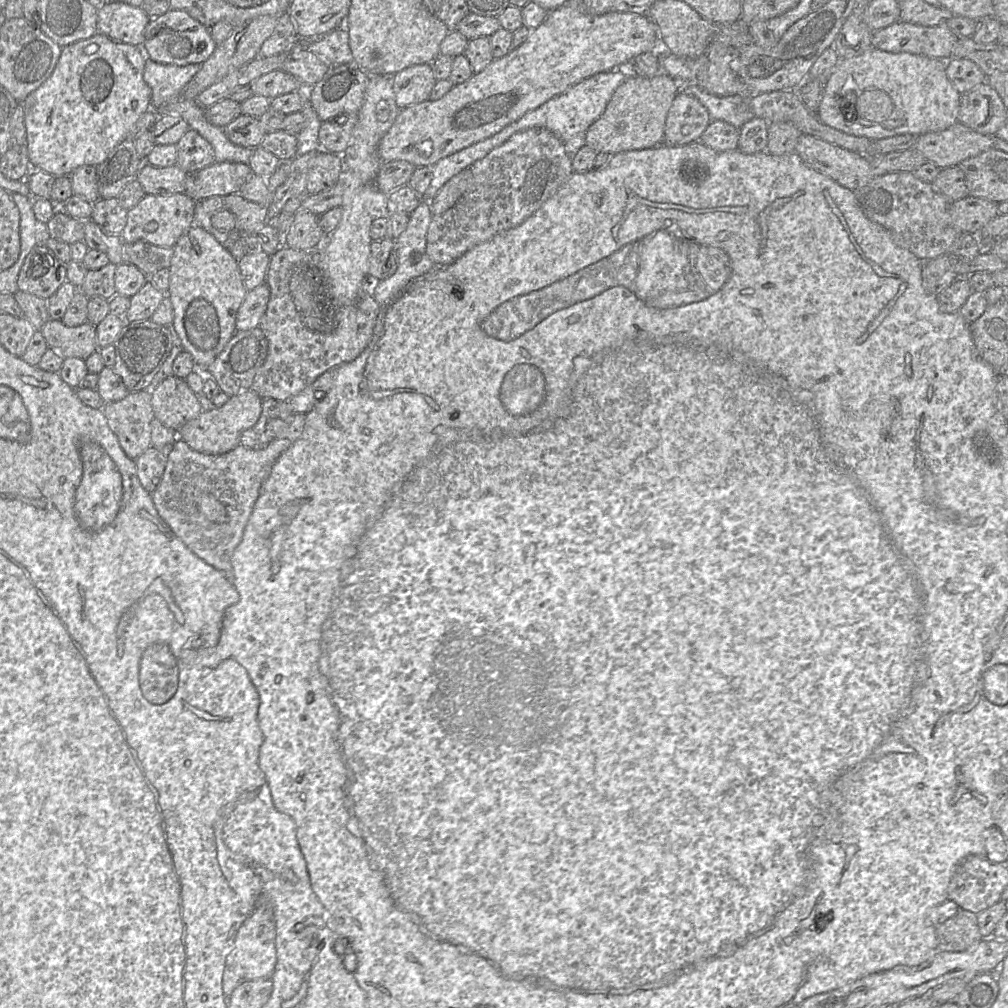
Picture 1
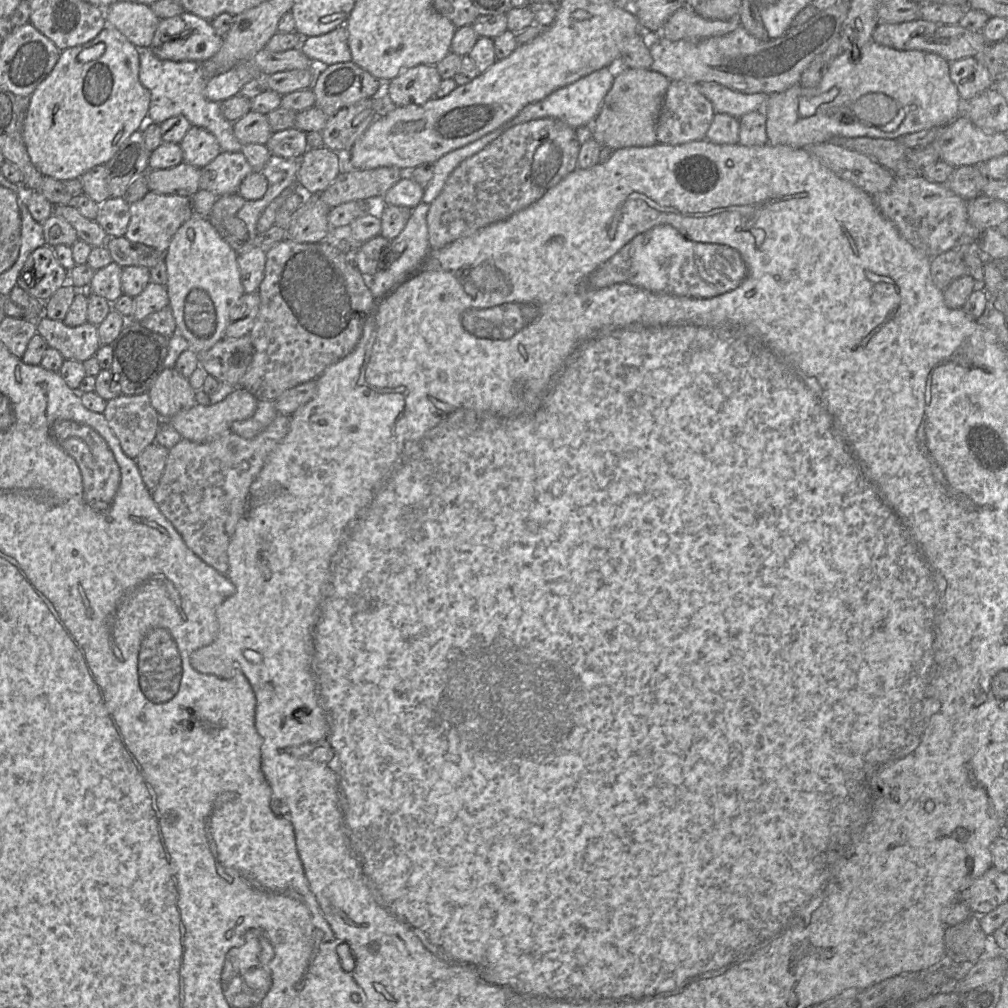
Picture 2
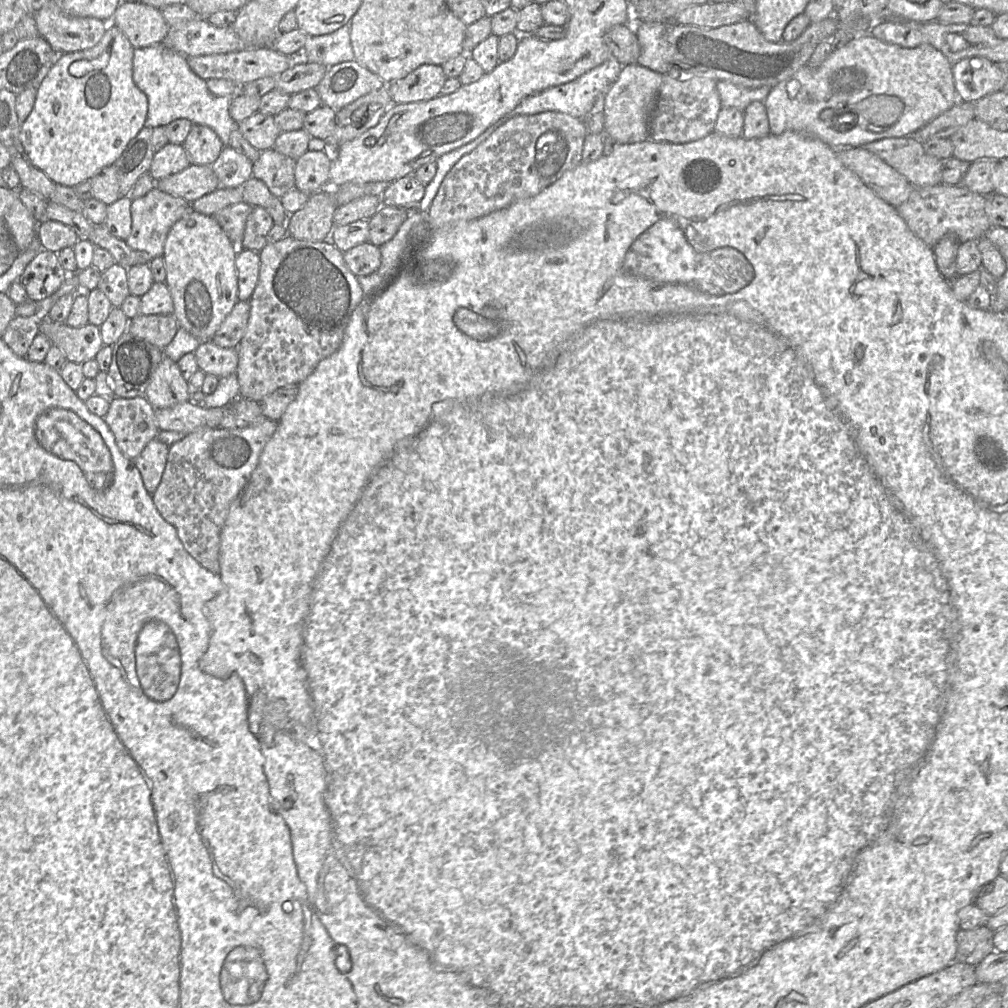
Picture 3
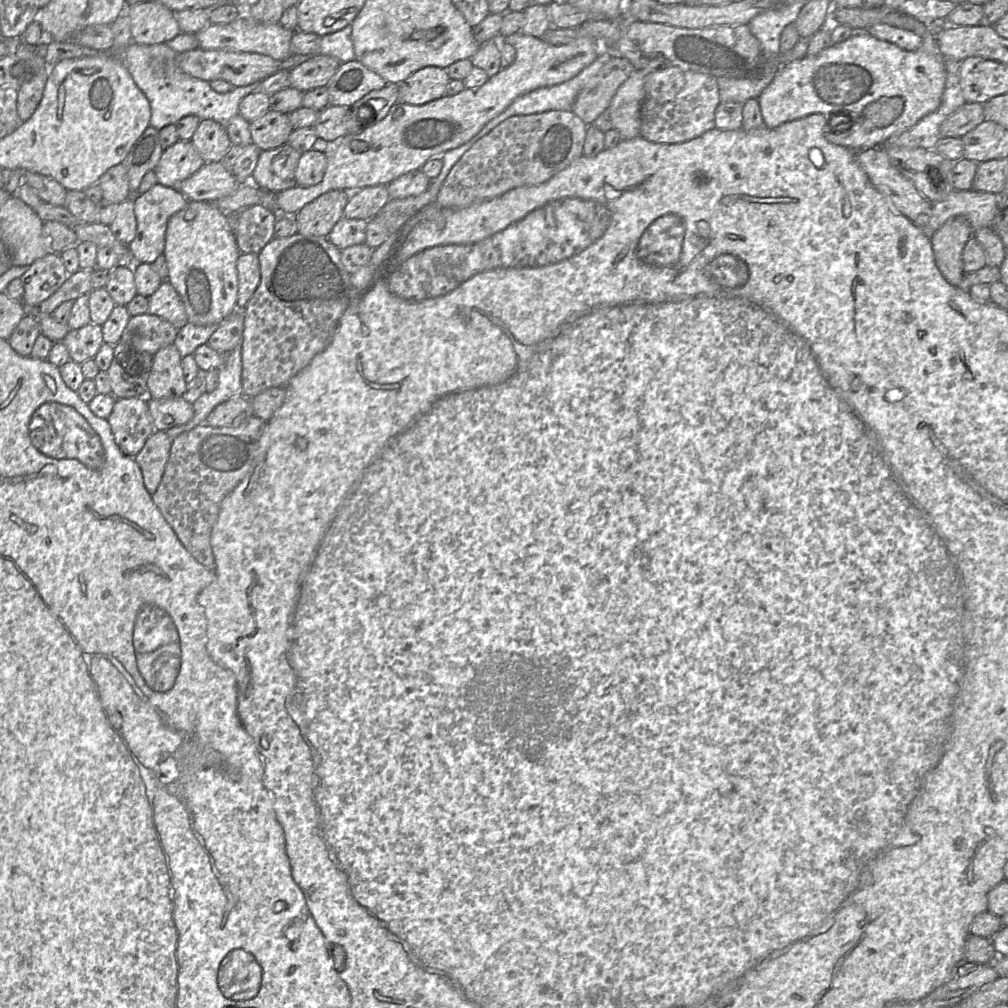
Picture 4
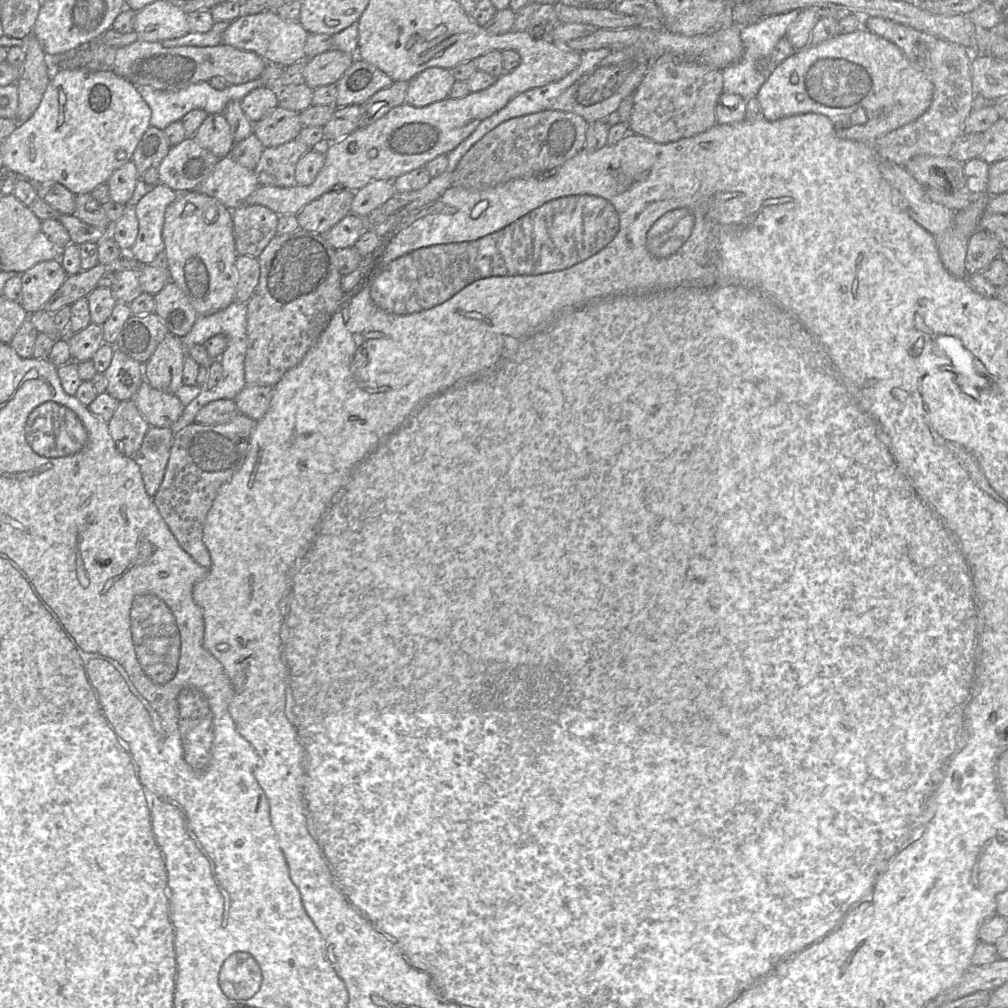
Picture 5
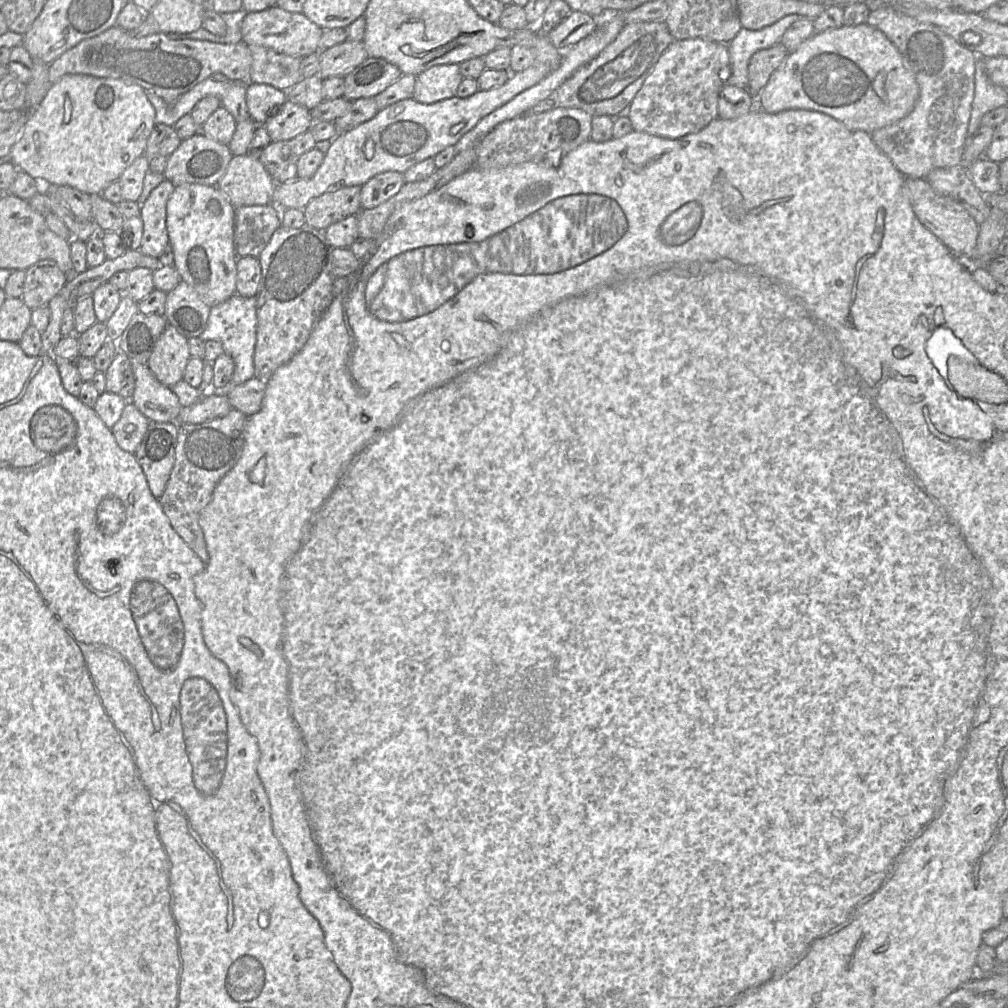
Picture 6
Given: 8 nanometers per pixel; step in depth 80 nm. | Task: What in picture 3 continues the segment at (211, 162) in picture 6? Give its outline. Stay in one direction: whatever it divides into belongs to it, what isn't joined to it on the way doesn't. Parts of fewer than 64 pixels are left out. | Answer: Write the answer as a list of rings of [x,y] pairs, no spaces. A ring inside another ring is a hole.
[[[167,143],[155,152],[149,173],[155,181],[179,173],[191,164],[182,144]]]

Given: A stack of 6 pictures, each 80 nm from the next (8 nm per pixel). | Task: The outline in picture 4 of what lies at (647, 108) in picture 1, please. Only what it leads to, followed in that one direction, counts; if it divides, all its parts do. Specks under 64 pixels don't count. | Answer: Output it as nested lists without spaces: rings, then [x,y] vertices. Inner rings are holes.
[[[635,70],[618,88],[613,96],[608,112],[612,129],[619,132],[621,140],[640,136],[640,108],[645,96],[645,72]]]

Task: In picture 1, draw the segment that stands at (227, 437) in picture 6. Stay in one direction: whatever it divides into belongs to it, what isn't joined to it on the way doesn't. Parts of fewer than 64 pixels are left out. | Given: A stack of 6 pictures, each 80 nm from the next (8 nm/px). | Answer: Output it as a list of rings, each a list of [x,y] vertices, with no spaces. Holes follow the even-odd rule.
[[[305,413],[293,414],[287,419],[287,428],[280,431],[278,439],[262,449],[239,444],[227,453],[212,455],[198,452],[182,439],[177,439],[167,456],[161,482],[151,493],[157,512],[187,548],[231,581],[234,576],[232,555],[242,541],[262,485],[280,455],[301,436],[305,419]],[[203,496],[213,496],[224,505],[227,512],[225,522],[215,522],[206,517],[201,509]]]

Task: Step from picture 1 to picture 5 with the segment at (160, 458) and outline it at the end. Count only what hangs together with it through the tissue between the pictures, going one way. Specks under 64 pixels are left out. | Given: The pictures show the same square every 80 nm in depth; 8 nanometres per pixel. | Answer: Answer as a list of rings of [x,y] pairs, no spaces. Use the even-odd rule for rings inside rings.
[[[150,426],[134,461],[140,468],[146,493],[153,498],[163,481],[174,440],[171,428]]]

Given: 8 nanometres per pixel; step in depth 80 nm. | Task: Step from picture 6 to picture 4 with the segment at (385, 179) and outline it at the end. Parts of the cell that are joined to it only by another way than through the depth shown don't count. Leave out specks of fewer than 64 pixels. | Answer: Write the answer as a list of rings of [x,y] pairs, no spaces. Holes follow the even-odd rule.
[[[387,185],[364,187],[350,194],[343,217],[369,220],[378,214],[389,199]]]

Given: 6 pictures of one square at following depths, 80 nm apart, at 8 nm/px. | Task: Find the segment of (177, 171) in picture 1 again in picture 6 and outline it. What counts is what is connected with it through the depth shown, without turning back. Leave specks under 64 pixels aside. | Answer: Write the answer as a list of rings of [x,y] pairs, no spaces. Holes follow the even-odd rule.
[[[240,155],[232,157],[217,187],[237,208],[272,204],[276,185],[259,158]]]

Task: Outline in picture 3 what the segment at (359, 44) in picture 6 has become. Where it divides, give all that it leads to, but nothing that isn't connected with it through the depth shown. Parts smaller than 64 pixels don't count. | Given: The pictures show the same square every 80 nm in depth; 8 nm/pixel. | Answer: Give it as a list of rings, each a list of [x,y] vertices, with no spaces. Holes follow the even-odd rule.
[[[300,63],[276,76],[276,89],[292,95],[316,88],[323,79],[327,67],[319,63]]]

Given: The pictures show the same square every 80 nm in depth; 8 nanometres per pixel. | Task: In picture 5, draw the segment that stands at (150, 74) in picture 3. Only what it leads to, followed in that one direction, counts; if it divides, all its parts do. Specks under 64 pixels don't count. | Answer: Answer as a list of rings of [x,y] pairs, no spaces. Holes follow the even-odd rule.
[[[260,77],[244,84],[229,84],[223,90],[213,88],[208,81],[190,84],[174,91],[160,91],[150,86],[135,85],[136,89],[151,109],[150,126],[164,130],[171,123],[181,120],[189,111],[202,109],[208,114],[223,114],[226,105],[232,100],[241,101],[252,90],[263,86]]]

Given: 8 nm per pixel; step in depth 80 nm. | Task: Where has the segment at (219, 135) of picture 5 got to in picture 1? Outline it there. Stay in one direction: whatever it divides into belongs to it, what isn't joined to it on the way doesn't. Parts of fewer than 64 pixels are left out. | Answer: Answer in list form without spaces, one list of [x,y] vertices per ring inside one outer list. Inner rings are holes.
[[[188,129],[176,143],[177,164],[186,173],[207,167],[215,162],[213,146],[196,130]]]

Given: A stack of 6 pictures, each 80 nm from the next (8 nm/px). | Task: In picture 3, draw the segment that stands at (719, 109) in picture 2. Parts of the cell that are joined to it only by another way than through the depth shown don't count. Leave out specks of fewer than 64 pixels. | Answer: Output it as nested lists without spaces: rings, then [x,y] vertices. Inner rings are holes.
[[[723,80],[716,81],[716,88],[722,107],[734,107],[742,112],[754,101],[763,102],[772,89],[770,86],[745,88]]]

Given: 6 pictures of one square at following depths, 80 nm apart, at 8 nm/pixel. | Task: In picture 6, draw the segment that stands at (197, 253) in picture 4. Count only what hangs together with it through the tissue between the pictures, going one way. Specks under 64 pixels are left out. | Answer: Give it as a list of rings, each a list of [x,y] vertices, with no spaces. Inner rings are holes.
[[[183,183],[175,189],[166,205],[166,227],[169,244],[174,253],[174,267],[182,281],[191,285],[200,299],[209,307],[215,307],[236,293],[237,254],[234,246],[235,207],[217,187],[197,183]]]

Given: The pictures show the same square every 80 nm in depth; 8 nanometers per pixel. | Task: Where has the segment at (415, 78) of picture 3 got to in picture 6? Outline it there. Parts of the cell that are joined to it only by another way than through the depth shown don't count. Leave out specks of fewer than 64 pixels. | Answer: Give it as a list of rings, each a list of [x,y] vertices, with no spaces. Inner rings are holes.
[[[459,64],[432,66],[416,76],[412,98],[423,104],[452,98],[463,78]]]

